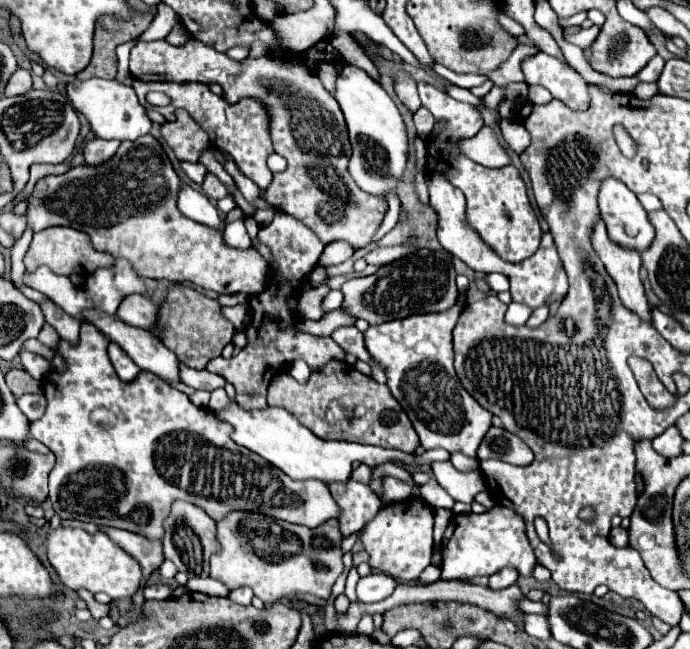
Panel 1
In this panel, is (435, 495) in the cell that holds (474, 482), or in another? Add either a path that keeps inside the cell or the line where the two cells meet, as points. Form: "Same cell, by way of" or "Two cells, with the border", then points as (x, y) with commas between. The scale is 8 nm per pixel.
Two cells, with the border (432, 477), (436, 478), (436, 481), (442, 486), (442, 489), (445, 489), (448, 492), (448, 495), (451, 495), (455, 499), (455, 502)

